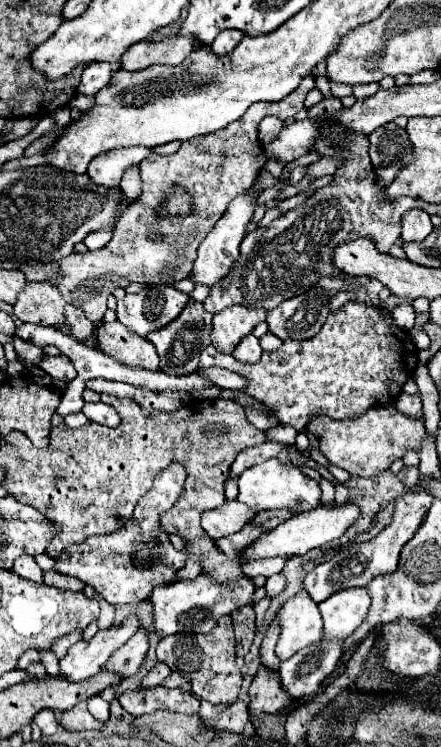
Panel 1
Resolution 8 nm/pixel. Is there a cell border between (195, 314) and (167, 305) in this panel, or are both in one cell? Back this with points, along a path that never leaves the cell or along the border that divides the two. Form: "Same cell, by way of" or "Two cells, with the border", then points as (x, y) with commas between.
Two cells, with the border (156, 331), (165, 328), (168, 324), (173, 323), (174, 320), (177, 320), (178, 316), (181, 316), (181, 313), (185, 311), (189, 299)

